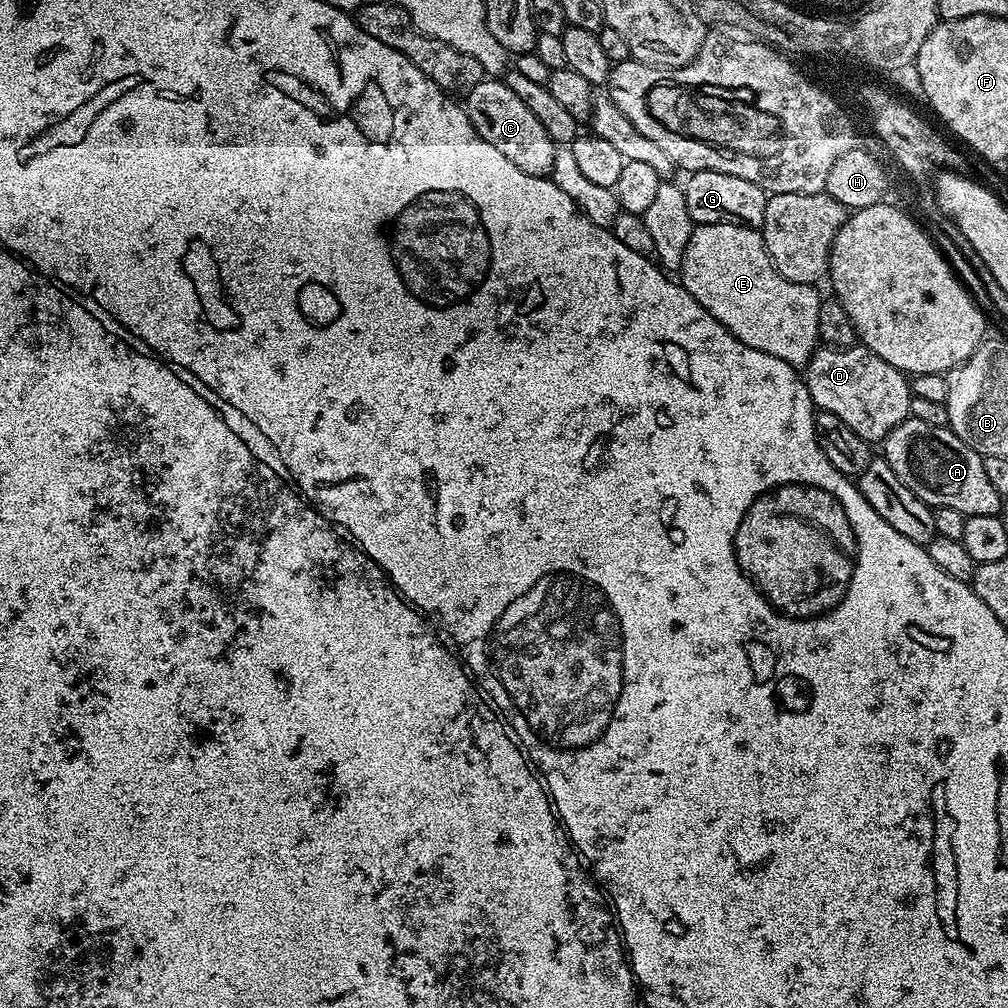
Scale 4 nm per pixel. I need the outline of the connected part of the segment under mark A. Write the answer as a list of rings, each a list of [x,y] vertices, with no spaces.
[[[909,415],[882,441],[882,458],[898,474],[902,486],[906,486],[921,500],[932,508],[950,506],[950,510],[958,510],[963,516],[974,514],[1001,515],[1002,498],[994,486],[990,486],[990,478],[986,478],[984,457],[980,456],[962,438],[952,433],[949,427],[930,426],[930,422],[922,422]]]

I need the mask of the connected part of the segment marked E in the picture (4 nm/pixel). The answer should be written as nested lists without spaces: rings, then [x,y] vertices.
[[[737,224],[695,225],[686,244],[678,280],[706,311],[714,314],[714,318],[718,318],[718,322],[722,322],[722,326],[726,326],[726,330],[734,334],[734,338],[738,338],[746,346],[754,346],[754,350],[774,354],[774,358],[782,358],[782,362],[800,370],[807,365],[808,359],[818,347],[821,293],[816,293],[817,289],[811,284],[799,284],[782,278],[766,250],[763,236],[755,228]]]

